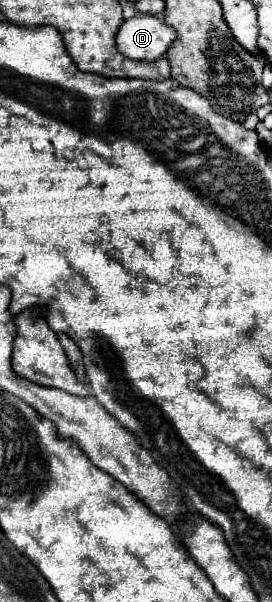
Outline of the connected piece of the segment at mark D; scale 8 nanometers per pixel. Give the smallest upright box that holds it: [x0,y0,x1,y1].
[118,17,176,63]

